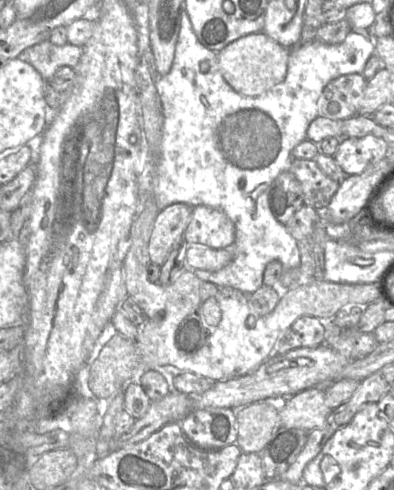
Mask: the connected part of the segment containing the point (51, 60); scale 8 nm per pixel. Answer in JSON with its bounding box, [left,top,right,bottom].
[19,39,82,80]

